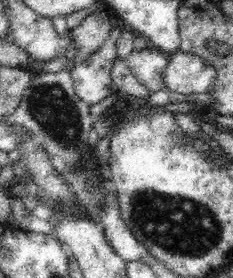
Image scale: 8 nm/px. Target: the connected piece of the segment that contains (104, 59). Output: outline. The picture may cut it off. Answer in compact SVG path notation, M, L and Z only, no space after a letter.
M116 23L116 29L109 33L104 45L96 53L88 55L86 61L70 66L70 74L72 74L72 80L74 80L76 95L90 106L104 101L108 95L116 91L111 80L111 69L116 59L116 41L118 41L121 33L122 31L118 29L118 24Z

